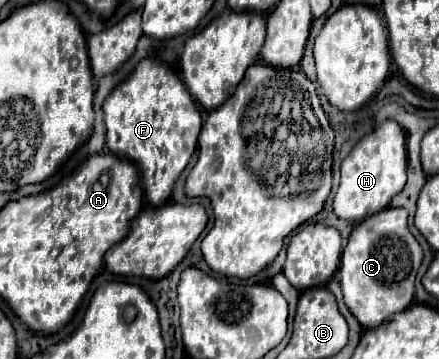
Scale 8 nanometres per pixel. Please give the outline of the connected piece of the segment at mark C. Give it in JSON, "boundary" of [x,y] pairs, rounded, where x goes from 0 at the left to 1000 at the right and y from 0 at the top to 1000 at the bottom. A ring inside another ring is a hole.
{"boundary":[[[877,579],[818,618],[781,696],[772,786],[800,875],[827,914],[859,914],[891,875],[936,852],[945,830],[945,774],[964,724],[964,696],[927,635],[923,579]]]}

